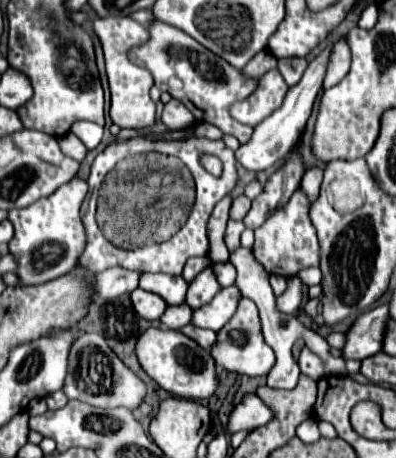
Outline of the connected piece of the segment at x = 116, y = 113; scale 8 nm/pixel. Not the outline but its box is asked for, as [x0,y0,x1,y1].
[96,20,156,128]

